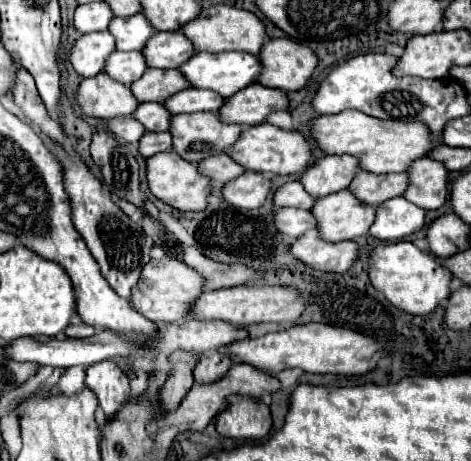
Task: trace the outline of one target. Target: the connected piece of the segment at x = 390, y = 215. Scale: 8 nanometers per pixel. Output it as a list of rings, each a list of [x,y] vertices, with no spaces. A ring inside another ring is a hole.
[[[395,197],[379,205],[375,223],[371,225],[369,233],[375,239],[397,241],[417,233],[419,229],[423,229],[423,225],[425,225],[425,211],[409,203],[405,197]]]

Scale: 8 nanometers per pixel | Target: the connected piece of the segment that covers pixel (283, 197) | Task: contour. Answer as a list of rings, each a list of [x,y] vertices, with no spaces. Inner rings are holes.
[[[299,181],[285,183],[281,189],[277,189],[273,197],[275,207],[299,207],[311,211],[315,205],[315,197],[305,191],[305,187]]]

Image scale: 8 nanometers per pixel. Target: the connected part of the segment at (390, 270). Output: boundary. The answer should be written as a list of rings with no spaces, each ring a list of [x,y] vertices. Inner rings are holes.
[[[409,241],[375,247],[369,261],[369,277],[377,291],[383,291],[397,309],[411,315],[429,315],[437,305],[445,303],[451,295],[449,285],[453,279],[451,271],[437,255],[421,251]]]

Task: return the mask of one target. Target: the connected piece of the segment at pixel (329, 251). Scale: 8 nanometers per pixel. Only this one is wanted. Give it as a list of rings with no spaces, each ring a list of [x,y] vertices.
[[[307,231],[307,235],[301,235],[299,241],[291,245],[291,253],[305,265],[333,273],[349,271],[359,259],[359,249],[361,243],[357,241],[325,241],[319,237],[319,231]]]

